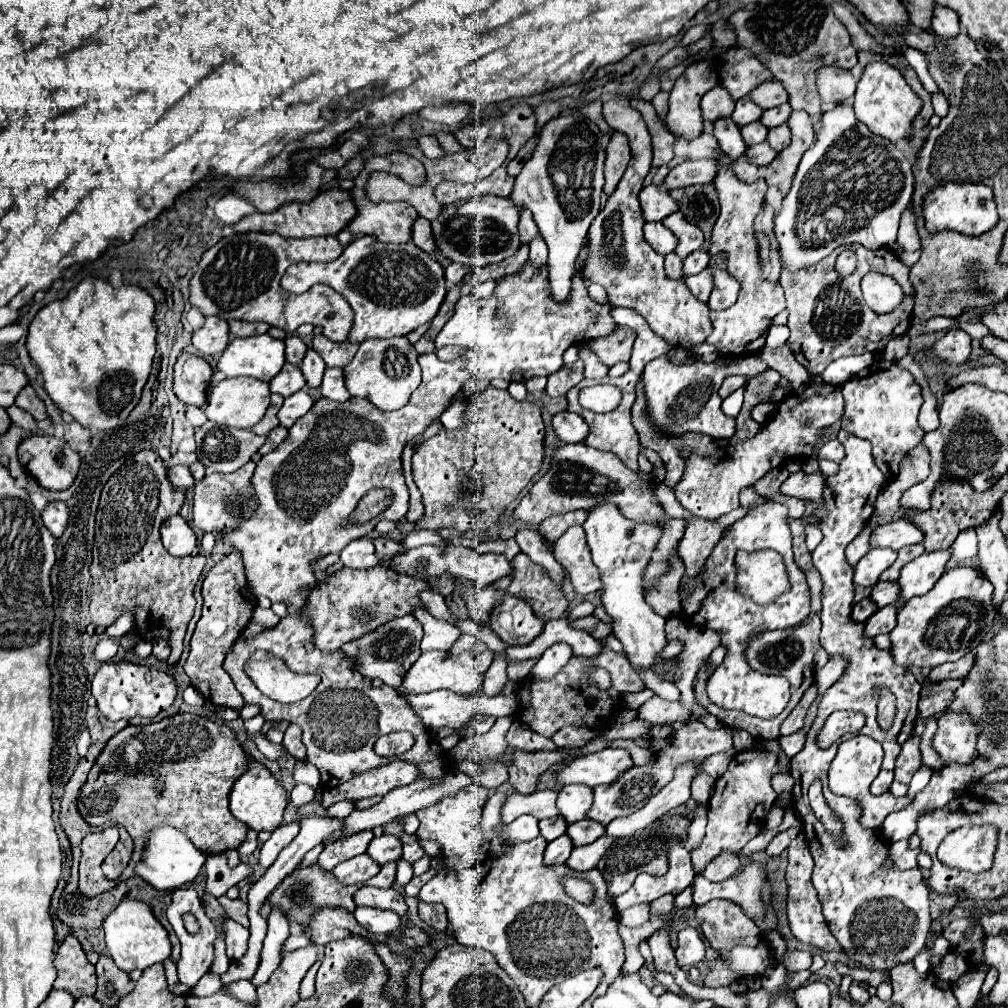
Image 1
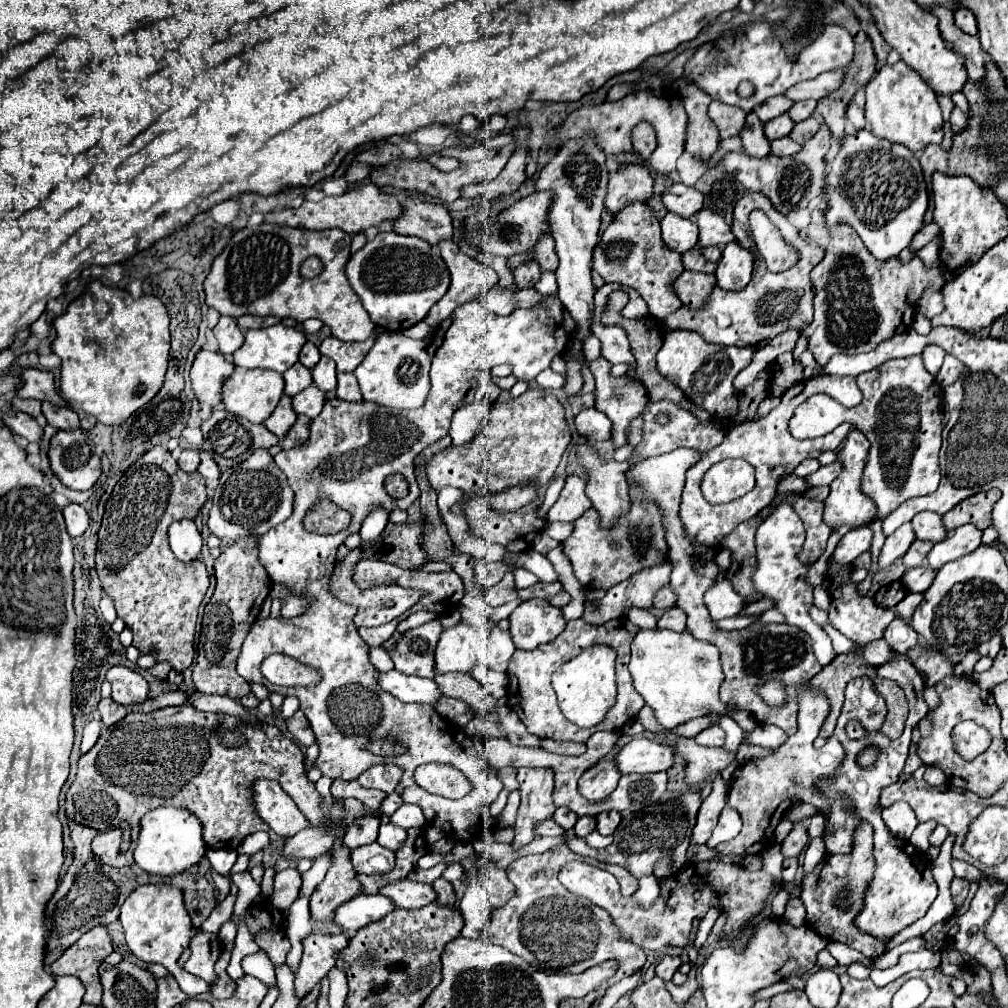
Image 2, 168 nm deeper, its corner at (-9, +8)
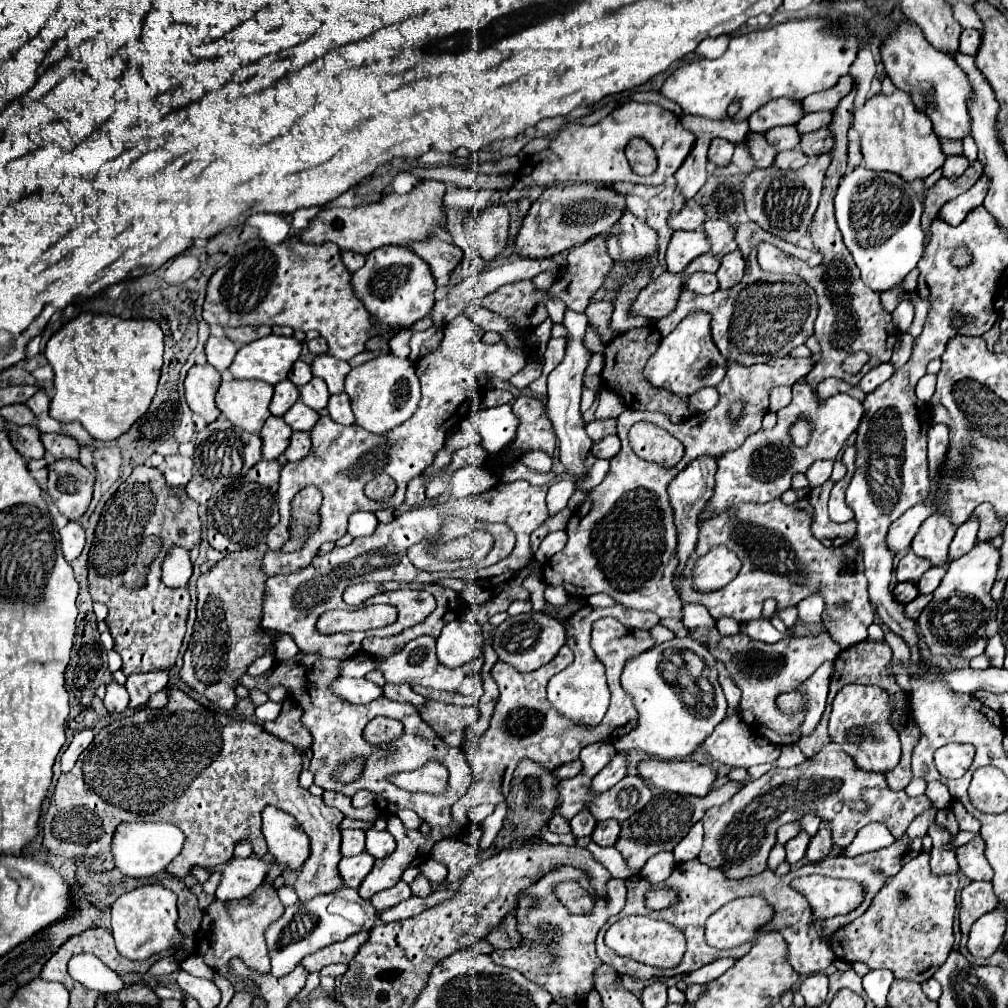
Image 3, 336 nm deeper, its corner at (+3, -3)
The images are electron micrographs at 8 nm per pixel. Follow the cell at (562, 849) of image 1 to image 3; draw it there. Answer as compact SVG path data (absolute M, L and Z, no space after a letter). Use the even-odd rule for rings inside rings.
M578 812L572 820L570 820L570 824L572 824L572 834L574 836L588 836L588 834L592 834L592 830L596 828L596 818L590 814L590 812Z

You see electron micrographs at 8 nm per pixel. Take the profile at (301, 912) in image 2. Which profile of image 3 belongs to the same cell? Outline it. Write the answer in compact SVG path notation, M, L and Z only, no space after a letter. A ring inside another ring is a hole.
M282 886L278 890L278 894L280 894L280 900L282 900L284 906L292 906L292 904L298 902L298 894L296 894L296 890L292 886Z

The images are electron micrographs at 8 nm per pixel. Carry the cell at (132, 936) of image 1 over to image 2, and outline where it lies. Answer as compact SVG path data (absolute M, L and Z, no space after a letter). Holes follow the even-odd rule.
M142 885L134 889L120 909L120 921L126 933L128 949L146 963L160 963L164 965L178 982L180 988L188 995L198 995L208 991L208 983L199 977L185 971L178 965L178 955L188 947L194 927L186 913L182 891L172 885Z

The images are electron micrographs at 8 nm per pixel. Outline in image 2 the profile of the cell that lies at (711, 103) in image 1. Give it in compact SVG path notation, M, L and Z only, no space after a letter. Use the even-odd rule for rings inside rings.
M714 99L708 107L708 115L710 119L718 125L720 129L720 139L738 135L740 129L744 127L744 117L746 113L740 107L732 107L726 103L720 103L718 99Z

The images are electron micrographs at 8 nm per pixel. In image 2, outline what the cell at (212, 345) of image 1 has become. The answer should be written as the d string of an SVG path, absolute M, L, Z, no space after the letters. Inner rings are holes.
M222 315L218 325L212 329L212 333L218 339L218 351L222 355L232 355L244 343L244 335L238 329L236 319L230 315Z

